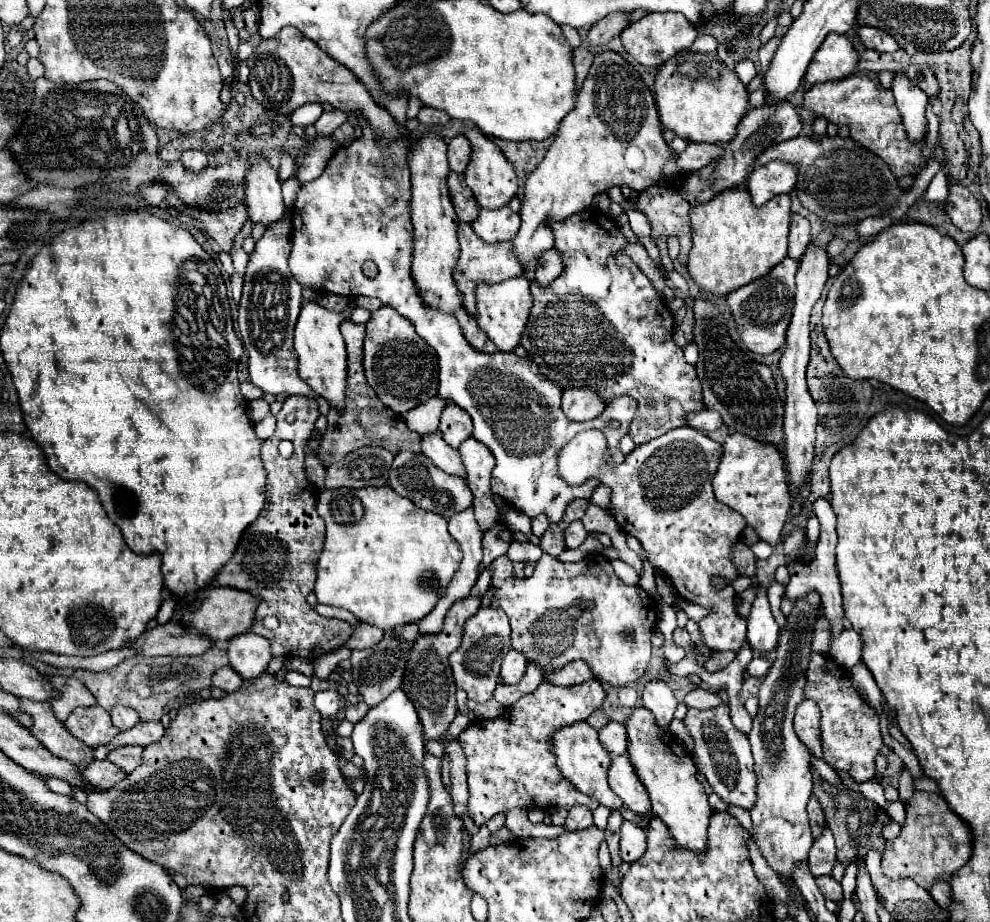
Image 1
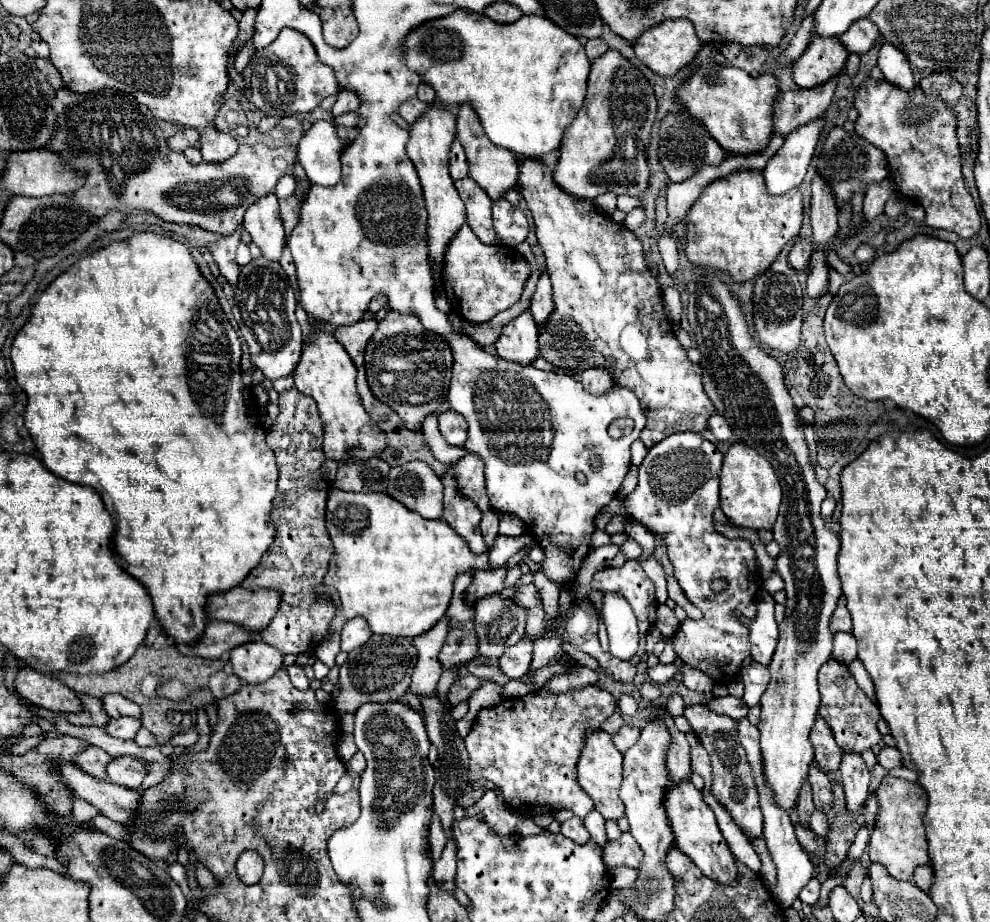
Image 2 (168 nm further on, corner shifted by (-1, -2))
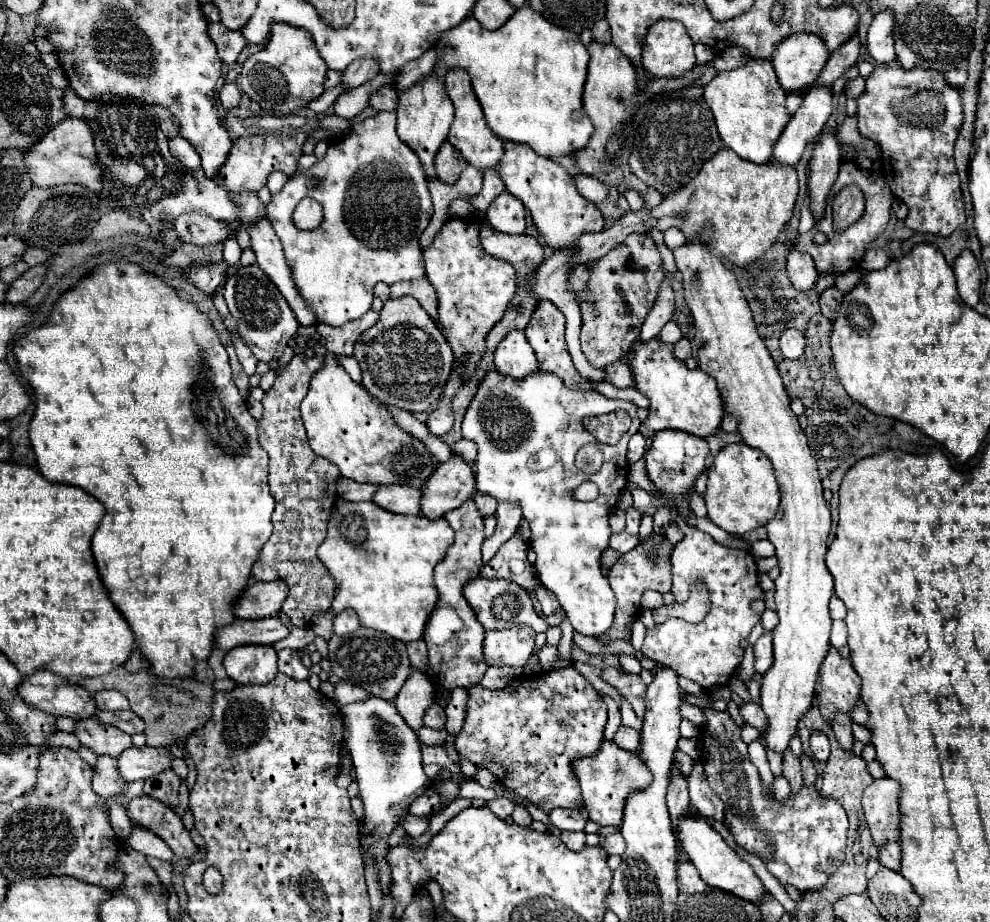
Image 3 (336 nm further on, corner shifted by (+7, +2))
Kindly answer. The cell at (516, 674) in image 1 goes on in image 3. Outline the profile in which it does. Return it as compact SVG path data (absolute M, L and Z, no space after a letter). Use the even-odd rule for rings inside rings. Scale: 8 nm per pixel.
M532 628L490 630L484 638L484 662L498 668L522 668L536 648L534 638Z

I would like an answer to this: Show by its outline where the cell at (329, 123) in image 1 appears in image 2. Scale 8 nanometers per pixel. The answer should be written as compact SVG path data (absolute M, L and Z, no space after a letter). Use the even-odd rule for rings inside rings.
M340 90L338 100L336 100L334 108L332 108L332 116L340 116L344 112L356 112L358 106L360 106L360 98L358 98L356 92L352 92L352 90Z

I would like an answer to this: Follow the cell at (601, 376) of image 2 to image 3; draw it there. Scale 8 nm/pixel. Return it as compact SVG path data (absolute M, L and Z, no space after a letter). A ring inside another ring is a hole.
M630 234L622 244L590 266L588 288L580 292L582 312L582 352L596 368L606 368L620 360L640 336L646 314L654 306L664 280L662 258L650 234Z

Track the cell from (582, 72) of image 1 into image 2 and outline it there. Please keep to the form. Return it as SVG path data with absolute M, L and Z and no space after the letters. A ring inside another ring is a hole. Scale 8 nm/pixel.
M592 38L592 40L588 40L588 44L586 44L586 54L588 54L590 60L598 58L598 56L604 54L606 50L608 50L608 44L606 44L602 38Z

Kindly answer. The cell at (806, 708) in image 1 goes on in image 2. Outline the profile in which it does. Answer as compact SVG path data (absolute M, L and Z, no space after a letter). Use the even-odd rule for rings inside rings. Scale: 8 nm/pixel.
M822 716L816 718L816 724L810 732L810 742L814 746L814 760L822 770L838 770L842 760L842 750L836 744L830 726L824 722Z

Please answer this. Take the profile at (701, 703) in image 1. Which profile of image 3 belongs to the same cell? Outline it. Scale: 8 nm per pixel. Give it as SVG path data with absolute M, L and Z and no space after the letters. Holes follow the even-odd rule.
M744 702L744 704L740 706L740 716L742 716L742 718L748 722L748 724L756 726L756 728L762 732L764 722L766 722L766 716L764 716L764 712L762 712L762 708L760 708L758 704Z

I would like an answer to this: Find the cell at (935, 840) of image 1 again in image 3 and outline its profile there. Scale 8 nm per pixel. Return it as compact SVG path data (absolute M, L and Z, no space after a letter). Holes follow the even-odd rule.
M888 776L874 780L862 792L864 816L874 840L874 848L880 850L888 840L900 840L900 784Z

